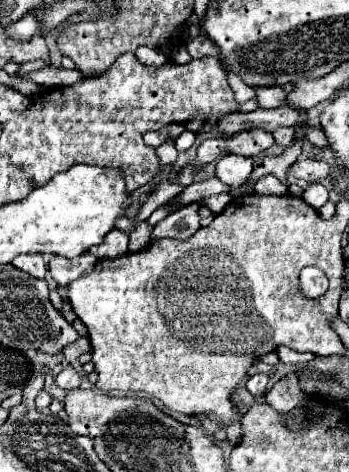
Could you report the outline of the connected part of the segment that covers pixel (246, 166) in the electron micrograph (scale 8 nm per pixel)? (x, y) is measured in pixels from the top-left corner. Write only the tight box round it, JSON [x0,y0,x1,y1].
[216,156,252,186]

